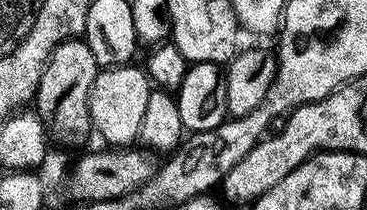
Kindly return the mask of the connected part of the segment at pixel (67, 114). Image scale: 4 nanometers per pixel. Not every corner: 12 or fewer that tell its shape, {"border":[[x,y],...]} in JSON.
{"border":[[88,43],[56,48],[35,96],[61,145],[93,135],[101,68]]}

